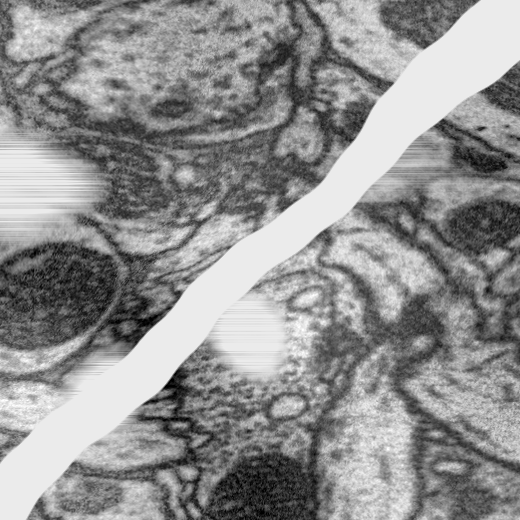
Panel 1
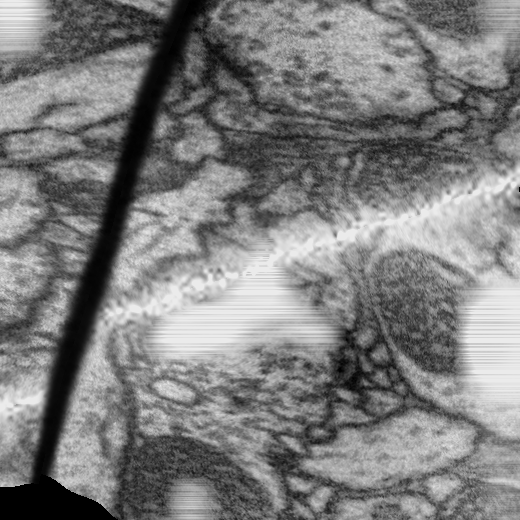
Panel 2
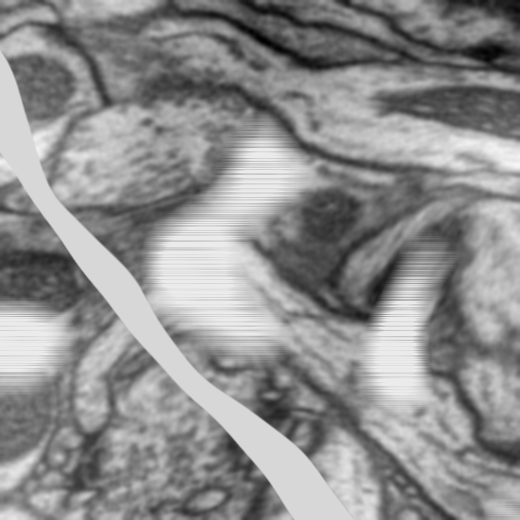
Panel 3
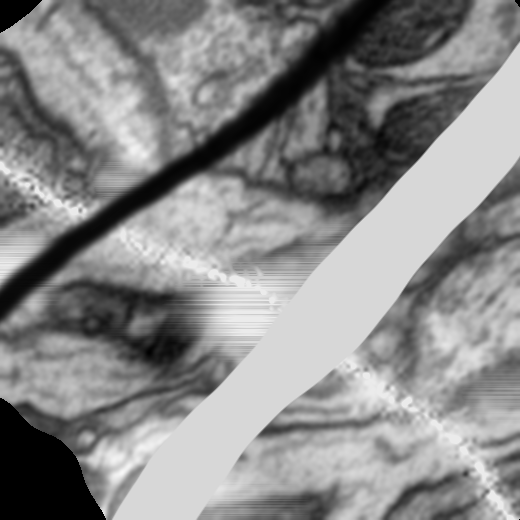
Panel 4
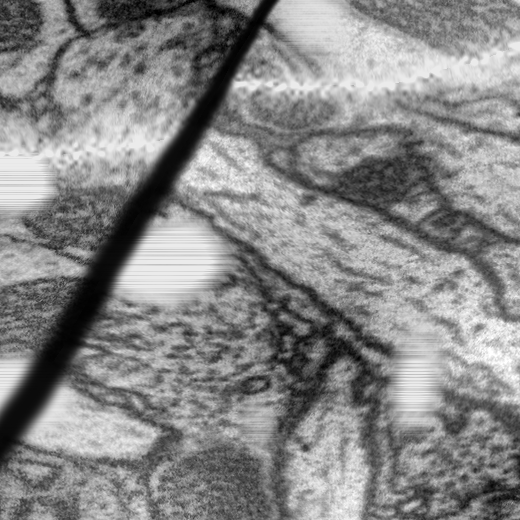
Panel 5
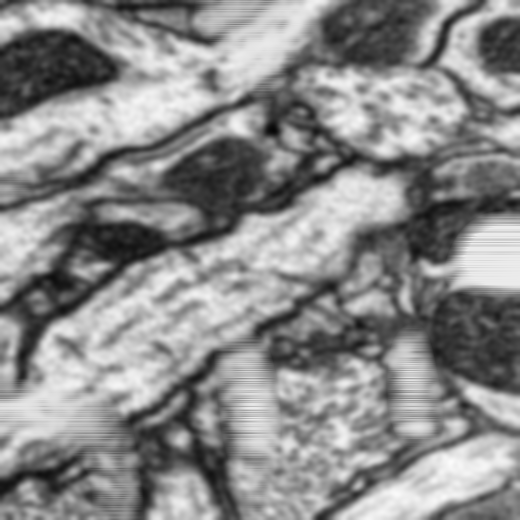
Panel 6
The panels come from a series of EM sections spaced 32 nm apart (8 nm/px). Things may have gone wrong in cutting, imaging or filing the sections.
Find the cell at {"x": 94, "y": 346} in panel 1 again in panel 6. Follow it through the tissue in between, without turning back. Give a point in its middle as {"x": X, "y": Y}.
{"x": 435, "y": 392}

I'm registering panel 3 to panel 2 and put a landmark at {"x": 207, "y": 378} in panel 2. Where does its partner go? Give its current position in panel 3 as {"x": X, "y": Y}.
{"x": 179, "y": 485}

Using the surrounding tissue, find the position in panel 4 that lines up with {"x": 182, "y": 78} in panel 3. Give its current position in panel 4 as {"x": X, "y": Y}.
{"x": 499, "y": 391}

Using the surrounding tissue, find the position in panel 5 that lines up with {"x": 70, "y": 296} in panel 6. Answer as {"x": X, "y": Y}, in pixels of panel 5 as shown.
{"x": 438, "y": 236}

